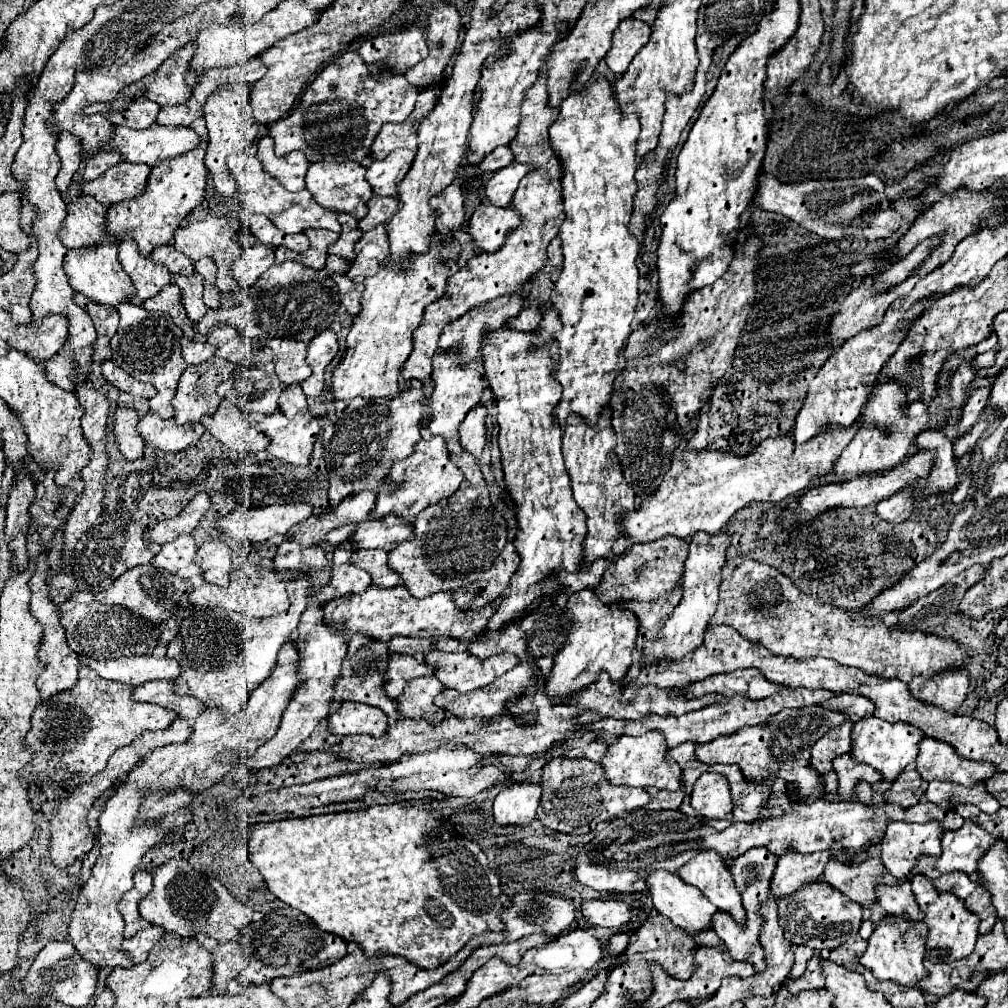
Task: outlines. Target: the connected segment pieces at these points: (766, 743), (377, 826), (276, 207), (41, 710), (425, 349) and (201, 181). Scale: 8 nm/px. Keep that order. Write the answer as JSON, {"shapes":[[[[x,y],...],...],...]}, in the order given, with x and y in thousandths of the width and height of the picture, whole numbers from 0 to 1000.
{"shapes":[[[[814,699],[777,703],[769,711],[765,711],[765,715],[753,721],[733,723],[733,727],[727,727],[725,731],[711,731],[709,735],[693,739],[689,749],[697,757],[729,757],[735,761],[741,773],[775,771],[781,775],[781,779],[789,783],[787,793],[795,793],[803,797],[809,795],[811,791],[816,791],[816,779],[809,777],[813,775],[813,767],[805,759],[805,741],[822,723],[832,721],[842,713],[844,711],[840,707],[818,703]]],[[[406,793],[406,795],[392,795],[386,799],[368,799],[368,801],[356,803],[356,805],[338,805],[338,807],[257,816],[247,832],[247,848],[249,848],[249,856],[261,868],[265,882],[275,892],[285,896],[287,900],[307,908],[316,922],[336,928],[342,934],[352,934],[354,938],[358,938],[358,941],[364,945],[364,949],[370,949],[374,945],[378,945],[378,947],[390,945],[390,947],[402,949],[404,953],[412,955],[414,959],[432,961],[438,955],[441,955],[445,949],[449,949],[467,930],[477,928],[481,924],[497,924],[499,922],[499,916],[495,914],[495,906],[499,902],[499,898],[495,894],[497,886],[495,886],[495,878],[493,878],[493,868],[485,860],[483,848],[473,838],[473,834],[455,832],[455,830],[457,828],[453,828],[453,822],[449,820],[449,816],[443,811],[439,811],[438,805],[430,803],[428,795],[422,799],[418,793]]],[[[251,146],[245,148],[245,152],[237,152],[237,154],[229,154],[225,158],[225,166],[227,166],[227,172],[233,176],[235,180],[235,199],[241,207],[245,207],[247,211],[259,211],[259,213],[265,213],[271,223],[283,231],[299,231],[307,225],[320,225],[320,227],[328,227],[332,231],[336,231],[338,223],[334,219],[334,213],[316,205],[309,191],[305,188],[301,189],[295,189],[295,191],[289,191],[289,189],[283,189],[281,184],[277,184],[277,180],[273,180],[267,172],[261,170],[259,162],[255,160],[253,156],[253,150]]],[[[80,662],[78,676],[70,684],[70,688],[55,689],[49,699],[47,697],[39,699],[35,705],[35,711],[31,711],[31,723],[25,731],[25,735],[27,735],[27,741],[35,747],[35,751],[31,753],[27,763],[23,763],[23,771],[27,771],[27,775],[43,775],[43,773],[61,775],[74,767],[94,769],[104,763],[106,753],[114,747],[114,743],[132,737],[142,725],[166,723],[170,719],[170,715],[174,715],[174,711],[176,711],[174,705],[166,705],[154,697],[132,695],[132,682],[114,678],[114,676],[106,676],[106,674],[98,672],[92,664]]],[[[535,76],[535,80],[531,80],[531,84],[521,92],[513,134],[505,142],[511,160],[531,166],[517,178],[515,188],[511,189],[507,199],[507,207],[511,207],[517,213],[519,221],[503,231],[503,237],[495,249],[487,253],[471,253],[463,259],[461,265],[453,267],[445,275],[441,293],[424,303],[416,326],[412,326],[410,330],[410,348],[398,364],[400,378],[406,380],[408,376],[416,376],[422,382],[424,394],[428,392],[428,354],[434,350],[434,338],[439,324],[477,301],[483,301],[497,293],[515,291],[519,283],[525,279],[525,275],[537,269],[543,261],[543,243],[553,233],[555,223],[559,219],[559,201],[555,199],[555,160],[551,160],[551,152],[547,152],[547,146],[543,144],[543,128],[547,120],[551,120],[551,116],[553,108],[543,108],[543,92],[539,76]]],[[[205,132],[199,134],[195,148],[182,152],[172,158],[164,158],[160,164],[150,168],[144,189],[134,197],[124,197],[112,201],[106,211],[106,227],[110,227],[118,237],[130,235],[138,243],[138,251],[148,253],[154,245],[170,241],[172,231],[176,229],[180,217],[189,211],[203,195],[203,178],[205,166],[201,164],[201,154],[205,148]]]]}

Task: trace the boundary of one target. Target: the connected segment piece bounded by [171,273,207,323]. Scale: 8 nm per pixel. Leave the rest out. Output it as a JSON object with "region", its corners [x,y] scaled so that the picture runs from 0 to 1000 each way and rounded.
{"region":[[[195,271],[189,273],[189,275],[170,273],[170,281],[174,281],[180,287],[180,303],[184,305],[186,314],[191,320],[195,320],[205,309],[201,297],[199,297],[199,293],[201,293],[201,275],[197,275]]]}

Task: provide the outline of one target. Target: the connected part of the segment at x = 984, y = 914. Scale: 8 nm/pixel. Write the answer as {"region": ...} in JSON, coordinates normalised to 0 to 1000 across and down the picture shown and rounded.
{"region":[[[973,878],[957,892],[959,900],[969,906],[973,910],[973,916],[971,916],[971,924],[973,926],[981,926],[989,914],[989,906],[987,906],[987,900],[983,898],[983,888],[979,886],[979,882],[975,882]]]}

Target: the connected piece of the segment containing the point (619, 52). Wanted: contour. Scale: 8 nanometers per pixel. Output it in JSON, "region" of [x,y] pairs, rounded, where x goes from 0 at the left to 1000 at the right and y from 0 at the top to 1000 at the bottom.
{"region":[[[632,17],[618,19],[614,27],[608,31],[608,45],[600,55],[602,66],[612,74],[620,72],[626,59],[644,41],[644,35],[646,35],[646,27],[640,21]]]}

